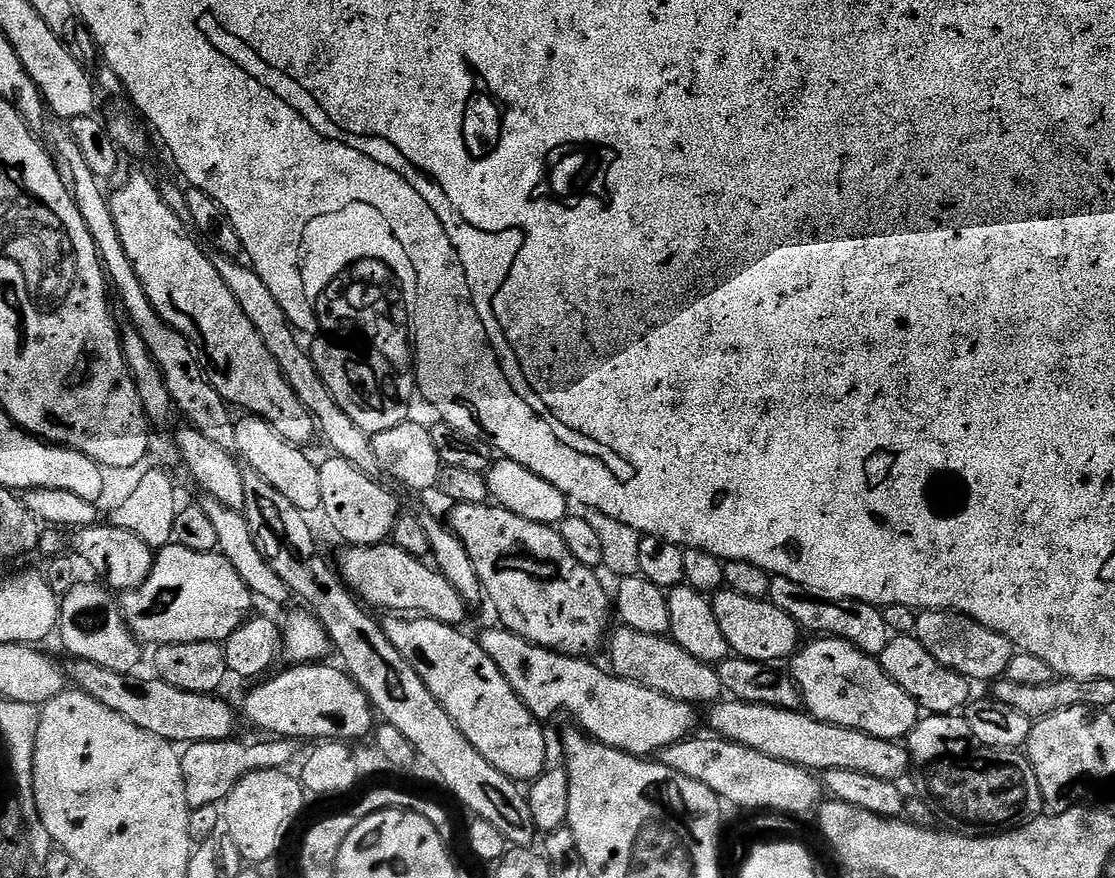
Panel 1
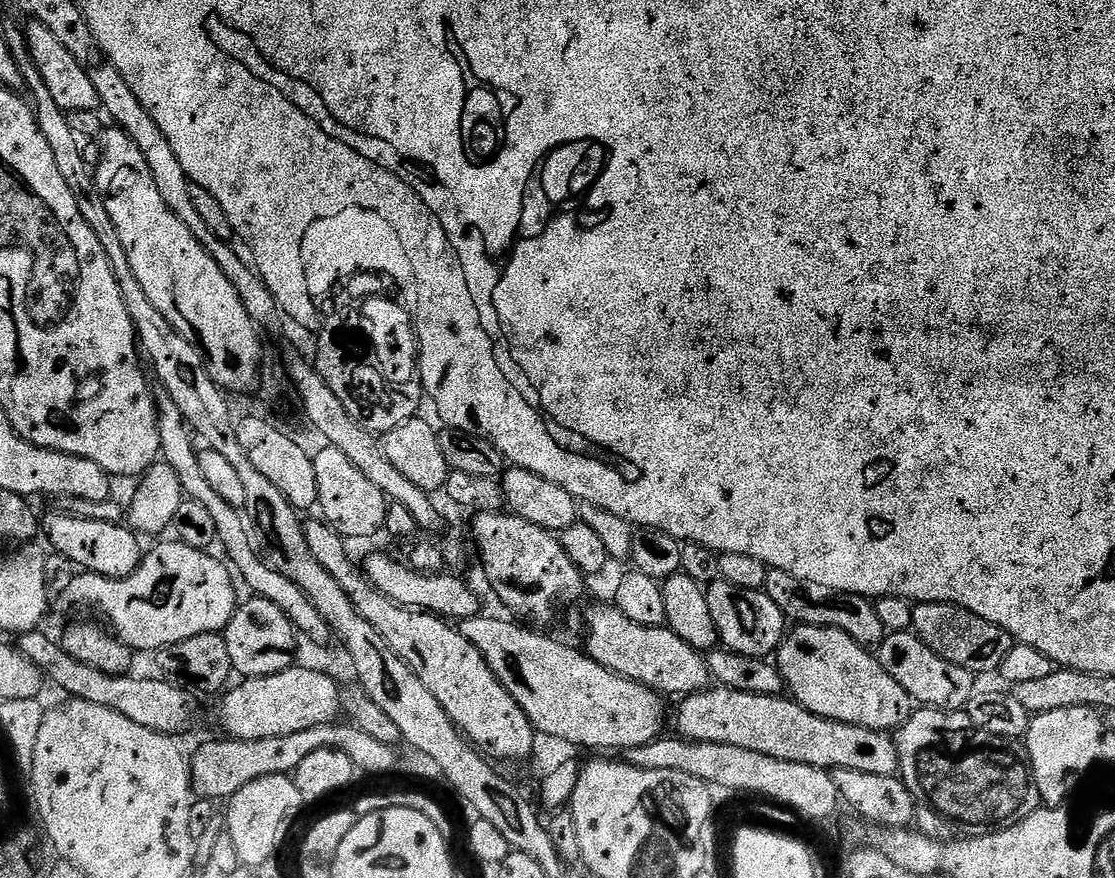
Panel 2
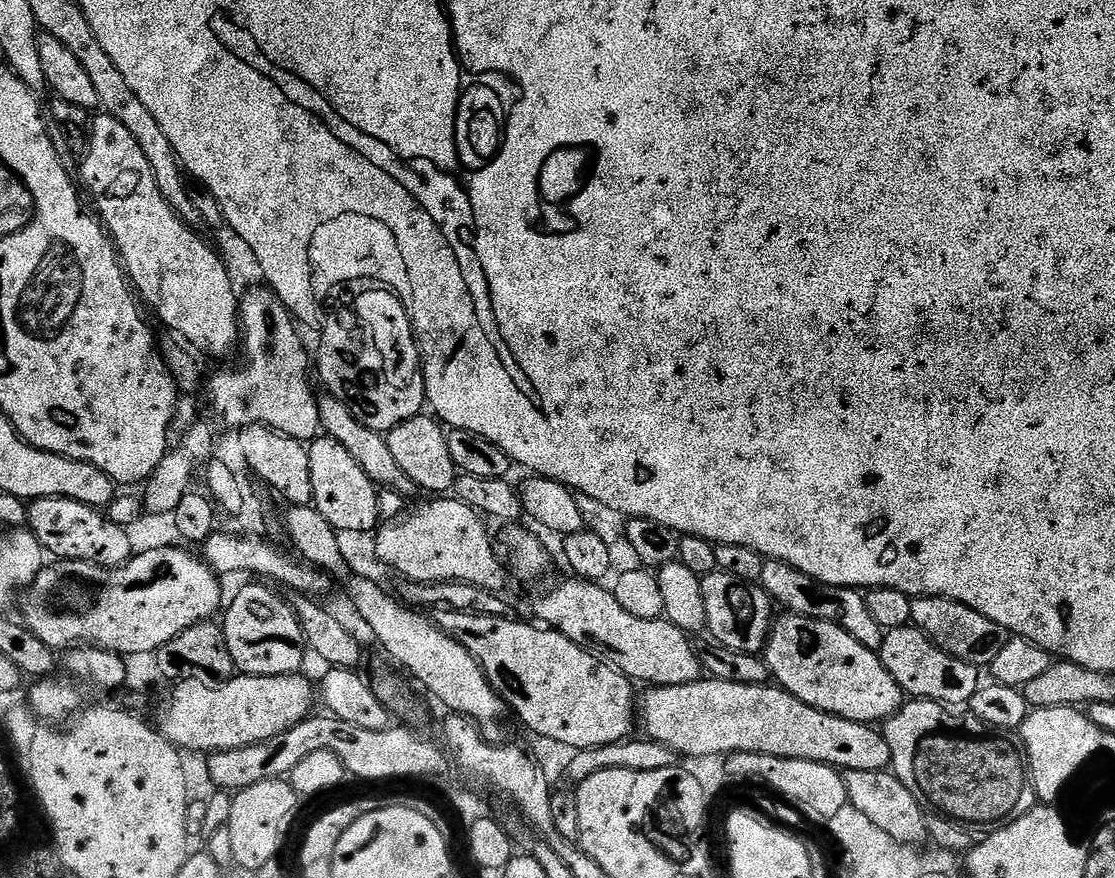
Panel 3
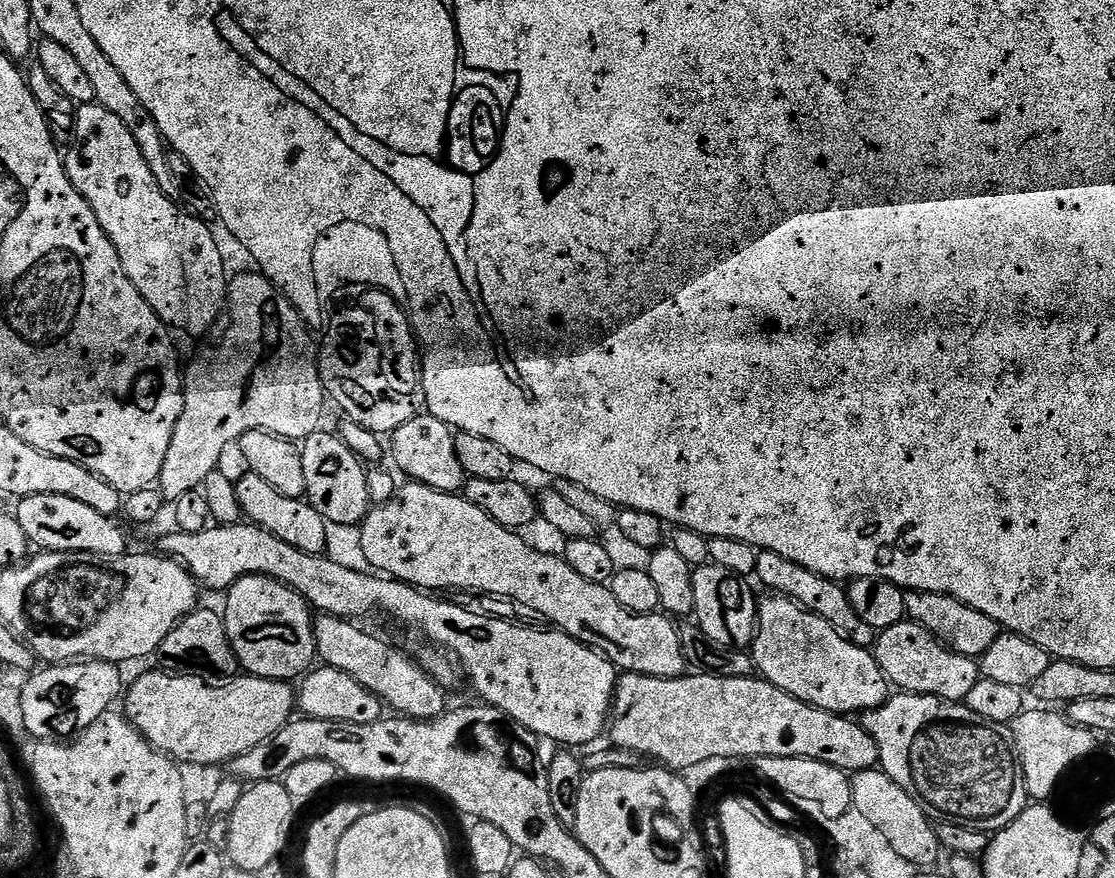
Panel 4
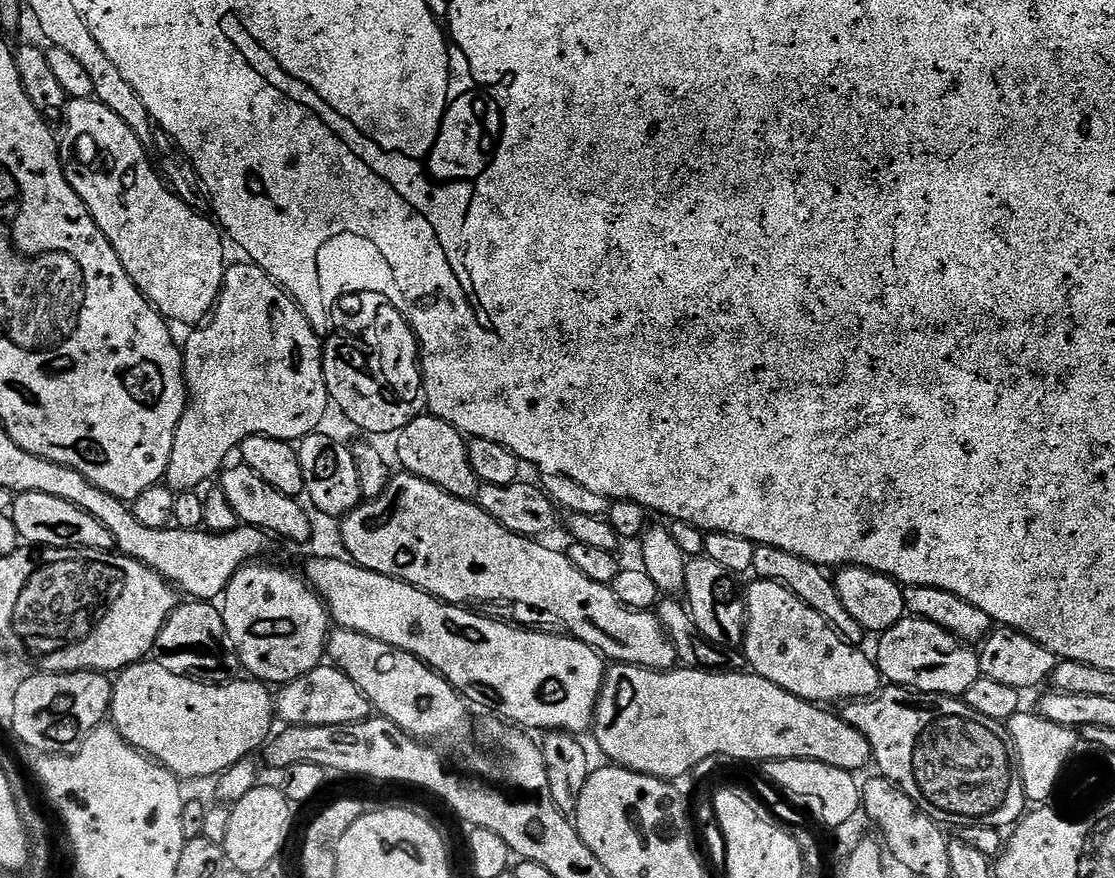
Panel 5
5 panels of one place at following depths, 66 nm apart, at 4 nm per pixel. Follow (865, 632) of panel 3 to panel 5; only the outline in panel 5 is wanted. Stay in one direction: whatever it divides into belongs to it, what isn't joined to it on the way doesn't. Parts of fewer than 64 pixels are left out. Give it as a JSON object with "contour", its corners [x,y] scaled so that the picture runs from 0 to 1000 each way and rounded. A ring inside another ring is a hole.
{"contour":[[[683,620],[679,623],[676,631],[674,651],[683,661],[698,663],[708,670],[713,679],[719,681],[719,686],[723,686],[723,690],[726,690],[726,695],[737,699],[737,704],[741,704],[741,708],[761,732],[769,736],[776,732],[774,730],[777,728],[775,715],[770,708],[770,704],[762,704],[762,695],[759,695],[759,690],[755,690],[755,681],[752,681],[752,672],[747,657],[735,642],[723,640],[723,636],[716,636],[712,631],[705,631],[705,626],[698,626],[694,622]]]}

